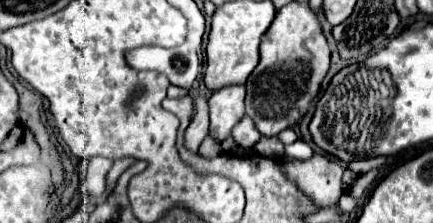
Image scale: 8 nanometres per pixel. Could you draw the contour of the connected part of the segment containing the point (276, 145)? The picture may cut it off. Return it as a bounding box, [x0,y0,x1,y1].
[255,137,283,157]

